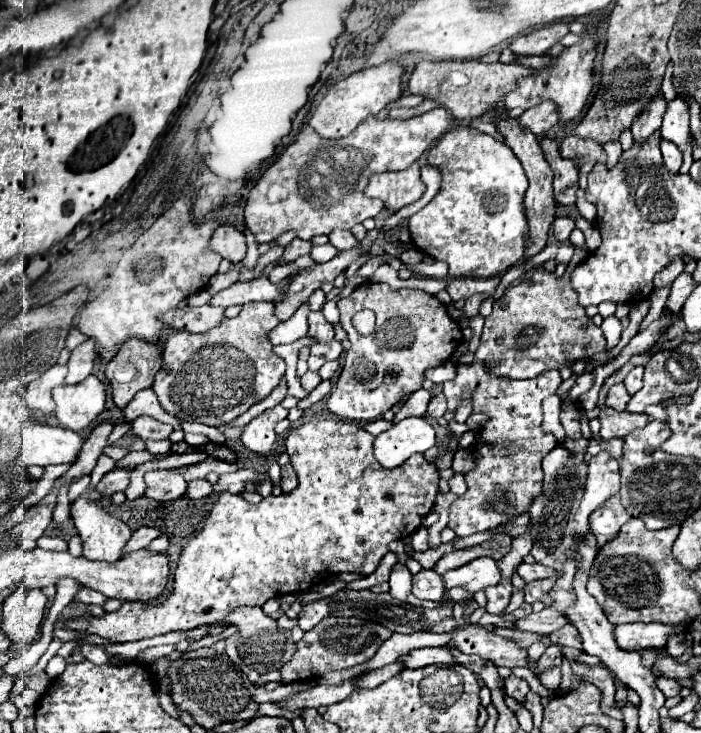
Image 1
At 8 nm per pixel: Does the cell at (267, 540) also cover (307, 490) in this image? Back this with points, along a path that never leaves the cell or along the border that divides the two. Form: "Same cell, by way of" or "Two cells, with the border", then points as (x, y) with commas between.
Same cell, by way of (289, 504)

